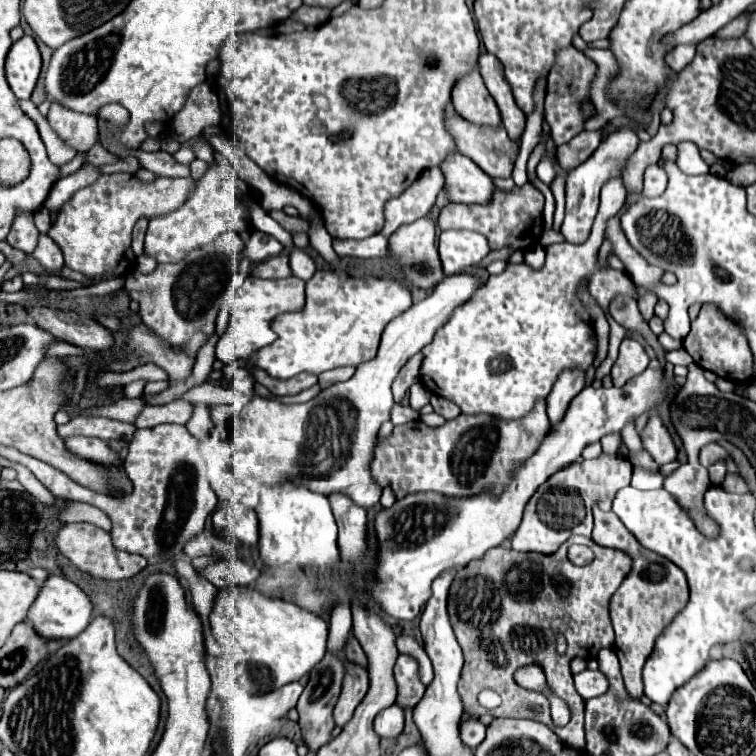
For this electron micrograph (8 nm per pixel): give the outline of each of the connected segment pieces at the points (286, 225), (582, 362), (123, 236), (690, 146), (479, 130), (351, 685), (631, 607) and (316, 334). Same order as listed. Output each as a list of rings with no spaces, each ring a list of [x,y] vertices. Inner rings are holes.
[[[274,210],[274,212],[270,212],[270,216],[284,228],[284,230],[288,230],[290,234],[306,234],[308,236],[308,232],[310,232],[310,224],[306,222],[306,220],[302,220],[300,216],[288,216],[288,214],[284,214],[282,210]]]
[[[610,178],[602,186],[598,220],[592,226],[588,242],[578,246],[570,242],[546,246],[546,262],[540,270],[534,270],[526,262],[514,264],[508,260],[506,270],[502,274],[490,276],[488,282],[482,286],[482,290],[478,290],[478,294],[474,294],[474,298],[470,298],[466,306],[460,306],[454,312],[454,318],[450,318],[450,322],[446,322],[442,330],[438,330],[432,344],[422,350],[424,356],[420,366],[422,384],[432,394],[458,404],[464,414],[490,414],[502,420],[520,420],[534,410],[536,402],[548,398],[552,386],[556,384],[558,376],[564,370],[586,372],[596,358],[598,338],[592,326],[592,316],[578,296],[582,282],[586,282],[588,294],[606,314],[610,314],[610,302],[618,294],[630,296],[634,300],[640,298],[640,294],[634,290],[636,286],[630,282],[630,278],[626,278],[626,272],[602,266],[598,262],[598,252],[604,242],[602,226],[606,224],[606,218],[610,218],[610,214],[620,212],[624,202],[626,202],[626,188],[622,178]]]
[[[108,174],[100,176],[94,184],[78,190],[72,200],[60,210],[54,226],[50,228],[48,236],[60,246],[64,254],[64,266],[70,270],[76,270],[84,276],[96,278],[96,276],[120,276],[132,270],[134,266],[134,254],[132,254],[132,230],[140,218],[158,218],[166,216],[182,206],[186,198],[190,196],[194,188],[194,180],[187,178],[156,178],[152,184],[142,184],[136,176],[132,174]]]
[[[685,141],[677,145],[676,164],[684,174],[708,174],[708,164],[702,160],[696,144]]]
[[[450,106],[450,110],[446,110],[446,128],[452,132],[458,152],[474,160],[488,176],[512,178],[512,168],[518,158],[518,144],[508,138],[504,126],[498,126],[498,130],[490,130],[488,126],[474,126],[464,118],[458,118],[458,114],[454,114],[454,108]]]
[[[348,664],[346,678],[344,678],[344,684],[342,684],[342,696],[338,700],[338,706],[334,708],[334,722],[336,722],[336,726],[342,728],[342,726],[346,726],[350,722],[354,710],[364,700],[368,688],[370,688],[368,670],[362,668],[362,666]]]
[[[594,512],[594,534],[592,540],[596,544],[604,544],[608,548],[622,550],[628,558],[632,558],[632,570],[614,592],[610,600],[610,618],[616,632],[614,652],[620,658],[624,686],[630,698],[640,700],[644,694],[642,686],[642,668],[652,654],[656,638],[664,632],[664,628],[674,620],[674,616],[688,604],[688,582],[684,572],[670,562],[668,558],[642,548],[634,536],[622,526],[614,512]],[[620,598],[626,598],[624,602]],[[630,598],[630,600],[628,600]],[[652,598],[652,600],[650,600]]]
[[[318,270],[306,282],[306,306],[302,314],[284,314],[282,318],[278,318],[278,322],[274,322],[274,332],[278,334],[278,340],[272,342],[272,346],[256,350],[252,354],[252,364],[254,368],[262,368],[270,376],[280,380],[288,380],[300,372],[320,374],[338,366],[360,366],[362,362],[376,358],[384,326],[396,316],[404,314],[410,306],[412,306],[410,292],[394,280],[346,278],[338,276],[332,270]]]

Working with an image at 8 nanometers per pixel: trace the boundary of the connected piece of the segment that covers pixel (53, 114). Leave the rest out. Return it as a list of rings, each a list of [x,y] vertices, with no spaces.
[[[52,102],[48,112],[48,122],[78,152],[86,152],[98,142],[96,118],[90,114],[80,114],[66,106],[58,106],[58,102]]]

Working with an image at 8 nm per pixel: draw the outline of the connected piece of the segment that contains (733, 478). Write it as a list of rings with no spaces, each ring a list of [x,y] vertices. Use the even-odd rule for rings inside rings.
[[[728,474],[726,480],[722,482],[722,488],[730,490],[730,492],[738,492],[738,494],[750,494],[750,488],[740,474]]]

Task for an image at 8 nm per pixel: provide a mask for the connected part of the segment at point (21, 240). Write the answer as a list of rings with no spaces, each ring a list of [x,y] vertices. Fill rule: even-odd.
[[[20,214],[14,220],[8,244],[22,250],[22,252],[26,252],[26,254],[34,252],[34,248],[38,244],[38,230],[34,226],[33,214]]]

